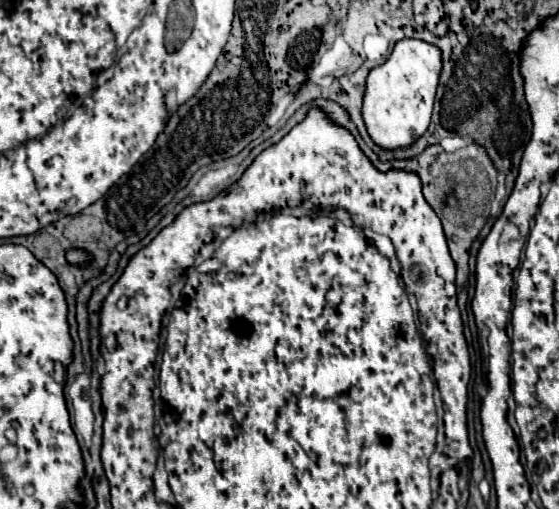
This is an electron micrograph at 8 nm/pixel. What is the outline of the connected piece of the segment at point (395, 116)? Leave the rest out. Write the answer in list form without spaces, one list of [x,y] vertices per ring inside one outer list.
[[[401,39],[395,43],[389,59],[369,71],[361,115],[375,145],[395,151],[413,145],[427,131],[441,67],[439,47],[421,39]]]

